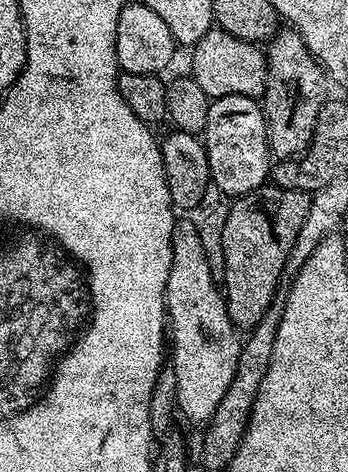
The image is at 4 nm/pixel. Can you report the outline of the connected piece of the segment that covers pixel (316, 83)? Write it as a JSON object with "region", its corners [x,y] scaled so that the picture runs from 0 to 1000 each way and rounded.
{"region":[[[805,61],[764,91],[770,129],[770,178],[753,203],[759,254],[770,261],[770,316],[784,331],[828,337],[836,328],[871,331],[897,303],[897,286],[908,280],[914,239],[925,222],[948,208],[948,169],[931,140],[905,125],[879,95],[879,87],[845,61]]]}

